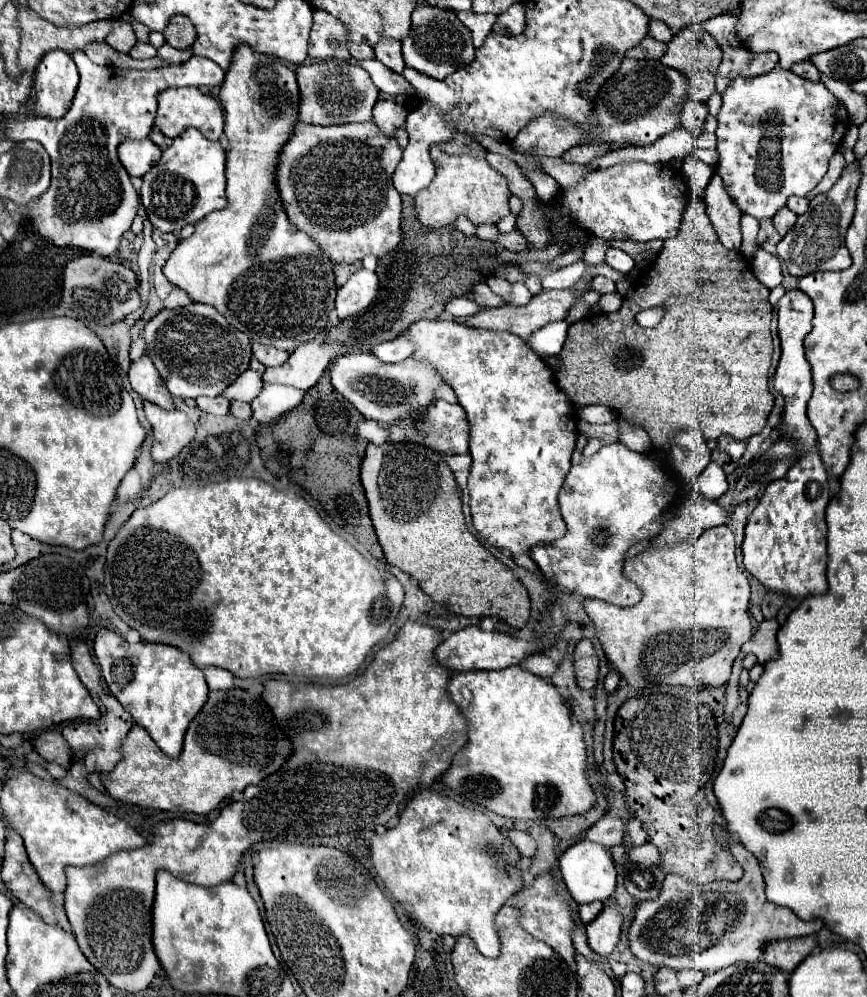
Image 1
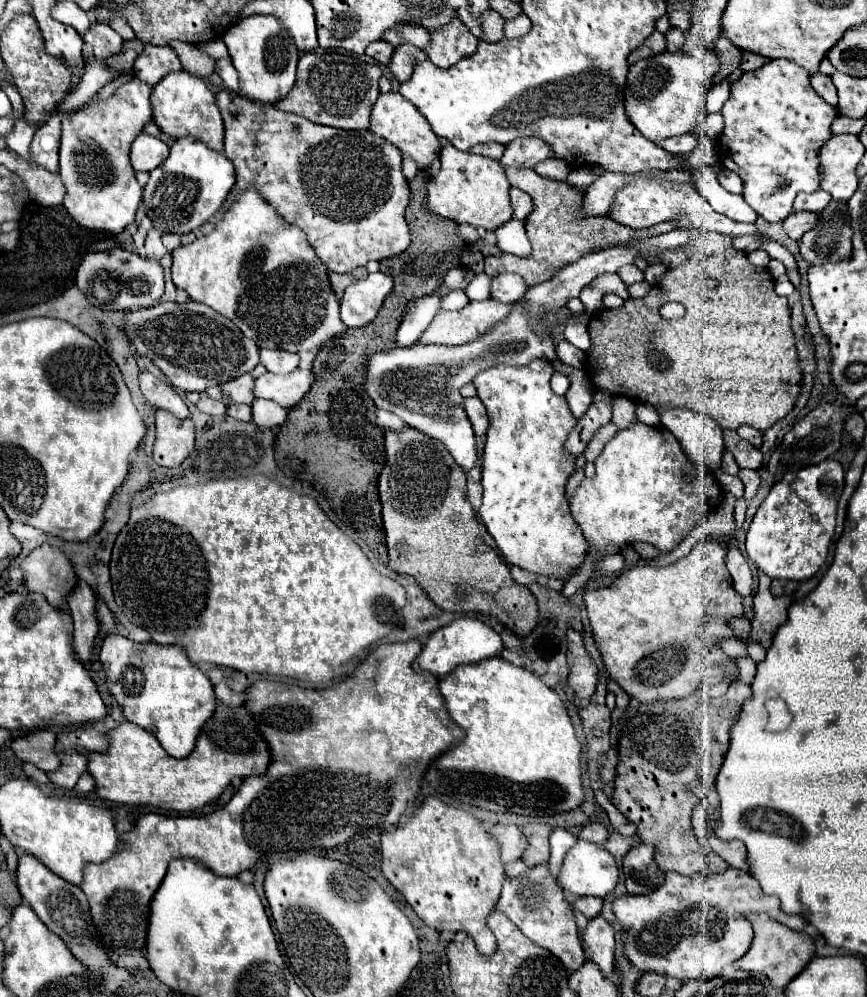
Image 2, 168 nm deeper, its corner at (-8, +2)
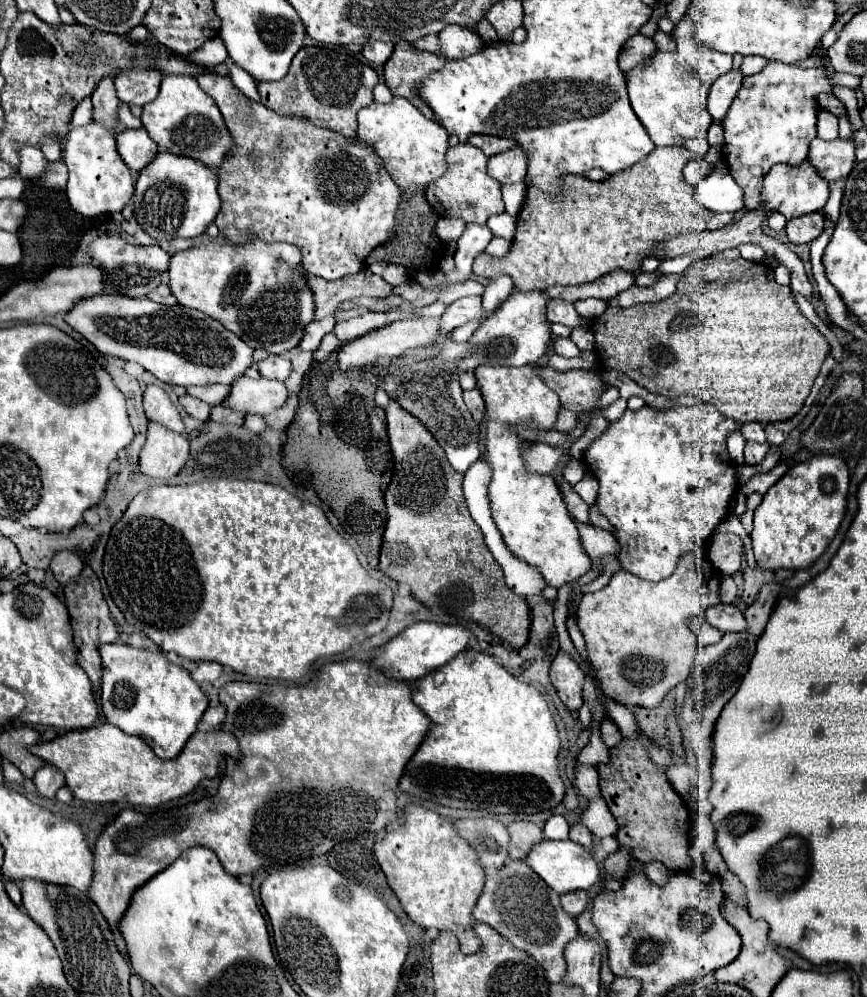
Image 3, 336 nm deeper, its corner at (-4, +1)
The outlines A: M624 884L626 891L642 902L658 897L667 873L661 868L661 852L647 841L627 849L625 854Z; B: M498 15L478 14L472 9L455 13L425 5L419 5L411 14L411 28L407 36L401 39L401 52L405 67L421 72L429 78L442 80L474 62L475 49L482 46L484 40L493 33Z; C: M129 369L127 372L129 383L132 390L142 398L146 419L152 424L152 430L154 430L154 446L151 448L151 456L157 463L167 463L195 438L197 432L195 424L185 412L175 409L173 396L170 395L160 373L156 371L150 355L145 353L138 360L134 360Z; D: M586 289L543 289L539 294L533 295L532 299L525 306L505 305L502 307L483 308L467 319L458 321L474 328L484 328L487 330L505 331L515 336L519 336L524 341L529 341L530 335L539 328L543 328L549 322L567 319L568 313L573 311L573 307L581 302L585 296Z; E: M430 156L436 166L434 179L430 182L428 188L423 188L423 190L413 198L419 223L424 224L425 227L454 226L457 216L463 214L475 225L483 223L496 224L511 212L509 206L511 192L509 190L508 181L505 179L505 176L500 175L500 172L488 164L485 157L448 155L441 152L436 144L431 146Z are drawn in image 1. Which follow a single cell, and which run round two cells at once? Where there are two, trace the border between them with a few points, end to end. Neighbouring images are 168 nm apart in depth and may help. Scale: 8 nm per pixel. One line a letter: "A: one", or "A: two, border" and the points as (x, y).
A: one
B: two, border (457, 13), (458, 19), (468, 29), (471, 42), (475, 48)
C: two, border (143, 400), (147, 399), (164, 409), (174, 409)
D: one
E: one

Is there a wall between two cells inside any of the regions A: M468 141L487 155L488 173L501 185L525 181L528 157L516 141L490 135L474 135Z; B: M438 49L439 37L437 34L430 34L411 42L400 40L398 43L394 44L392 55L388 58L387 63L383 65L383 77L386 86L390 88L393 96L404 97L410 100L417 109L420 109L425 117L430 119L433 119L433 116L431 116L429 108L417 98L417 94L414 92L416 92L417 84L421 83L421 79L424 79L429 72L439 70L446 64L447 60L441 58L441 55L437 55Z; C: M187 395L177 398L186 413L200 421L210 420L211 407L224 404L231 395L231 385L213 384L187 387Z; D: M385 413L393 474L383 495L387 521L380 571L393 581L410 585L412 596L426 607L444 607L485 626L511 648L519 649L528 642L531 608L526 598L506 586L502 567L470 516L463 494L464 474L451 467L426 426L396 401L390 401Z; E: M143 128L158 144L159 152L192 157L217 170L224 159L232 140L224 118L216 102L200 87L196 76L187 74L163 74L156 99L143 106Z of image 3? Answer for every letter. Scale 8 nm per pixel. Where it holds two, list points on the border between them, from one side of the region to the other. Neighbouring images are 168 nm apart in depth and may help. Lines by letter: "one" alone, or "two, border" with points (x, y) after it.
A: two, border (516, 144), (502, 152), (489, 158)
B: two, border (411, 42), (411, 45), (416, 49), (436, 52)
C: two, border (187, 394), (200, 398), (210, 407)
D: one
E: one

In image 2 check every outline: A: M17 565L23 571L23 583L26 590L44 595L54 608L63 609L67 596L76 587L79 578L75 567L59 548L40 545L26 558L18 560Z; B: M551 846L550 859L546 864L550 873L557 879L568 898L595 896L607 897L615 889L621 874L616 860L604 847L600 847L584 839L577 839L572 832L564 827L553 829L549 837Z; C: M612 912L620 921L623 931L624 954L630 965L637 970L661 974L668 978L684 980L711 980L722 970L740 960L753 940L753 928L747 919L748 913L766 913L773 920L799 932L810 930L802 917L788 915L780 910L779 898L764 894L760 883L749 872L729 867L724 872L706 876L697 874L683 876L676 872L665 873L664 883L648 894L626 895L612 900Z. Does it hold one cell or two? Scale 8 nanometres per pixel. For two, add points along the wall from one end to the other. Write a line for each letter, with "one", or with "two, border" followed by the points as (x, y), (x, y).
A: one
B: two, border (577, 839), (564, 854), (556, 877)
C: one

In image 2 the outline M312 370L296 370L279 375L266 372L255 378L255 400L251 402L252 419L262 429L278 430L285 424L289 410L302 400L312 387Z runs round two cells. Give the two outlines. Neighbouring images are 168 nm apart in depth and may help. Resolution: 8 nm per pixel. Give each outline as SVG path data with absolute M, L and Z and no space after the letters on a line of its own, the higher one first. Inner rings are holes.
M296 370L290 374L279 375L266 372L259 378L255 378L255 399L266 399L276 402L280 406L291 410L302 400L312 387L312 370Z
M255 399L251 402L252 419L262 429L278 430L285 424L289 410L272 400Z

